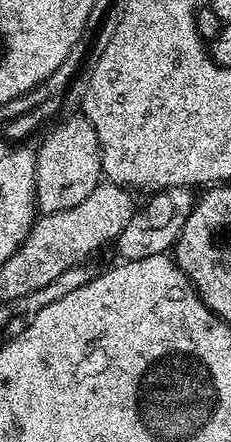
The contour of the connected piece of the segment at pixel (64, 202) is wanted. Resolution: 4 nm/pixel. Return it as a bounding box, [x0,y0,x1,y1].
[34,114,103,213]

